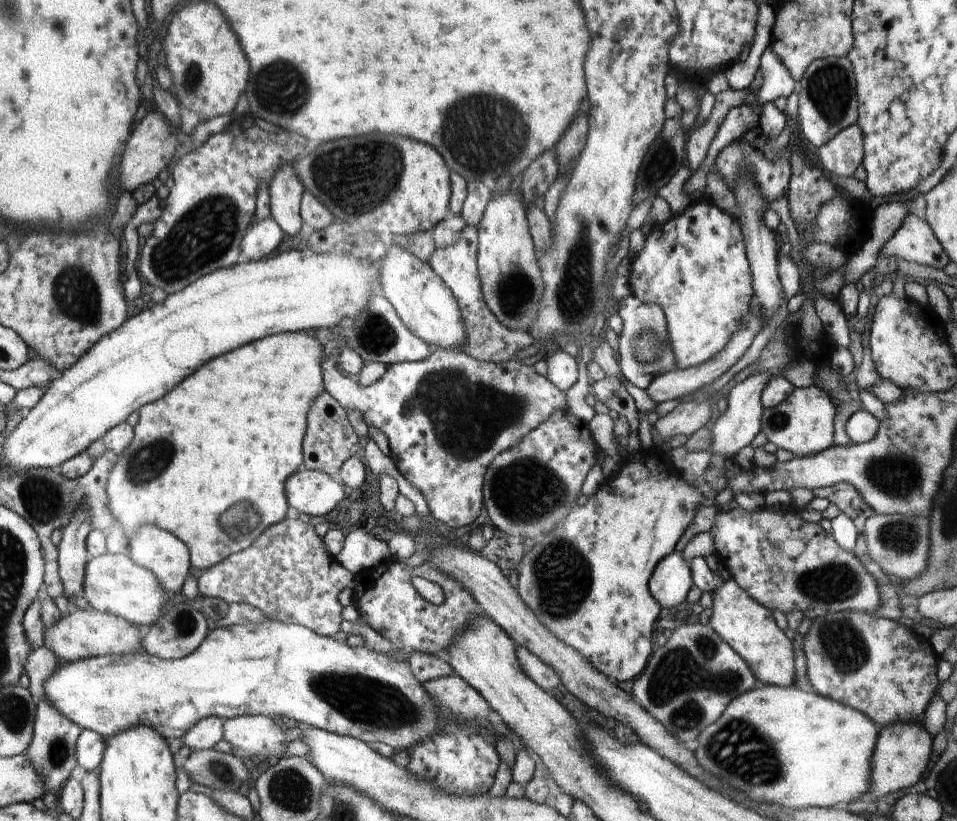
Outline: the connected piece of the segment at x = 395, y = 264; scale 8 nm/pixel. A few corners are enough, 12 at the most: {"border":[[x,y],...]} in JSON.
{"border":[[392,244],[380,280],[402,324],[428,346],[462,351],[453,292]]}

